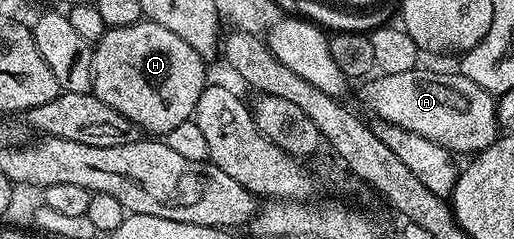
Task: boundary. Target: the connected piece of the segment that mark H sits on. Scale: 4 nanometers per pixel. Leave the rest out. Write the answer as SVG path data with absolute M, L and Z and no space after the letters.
M140 21L128 27L109 27L93 47L91 57L93 94L101 101L105 101L109 109L115 109L121 117L135 124L140 132L151 137L165 137L169 129L177 129L177 125L188 122L194 116L195 103L208 82L207 71L202 65L204 66L195 52L188 49L176 35L169 33L169 29L161 25Z

